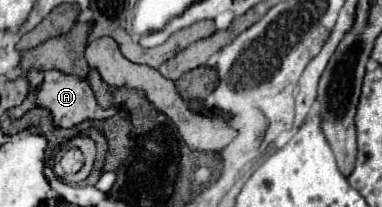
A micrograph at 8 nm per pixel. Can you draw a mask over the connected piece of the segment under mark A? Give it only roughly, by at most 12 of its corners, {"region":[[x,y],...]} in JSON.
{"region":[[47,70],[37,104],[59,128],[111,118],[85,78]]}

